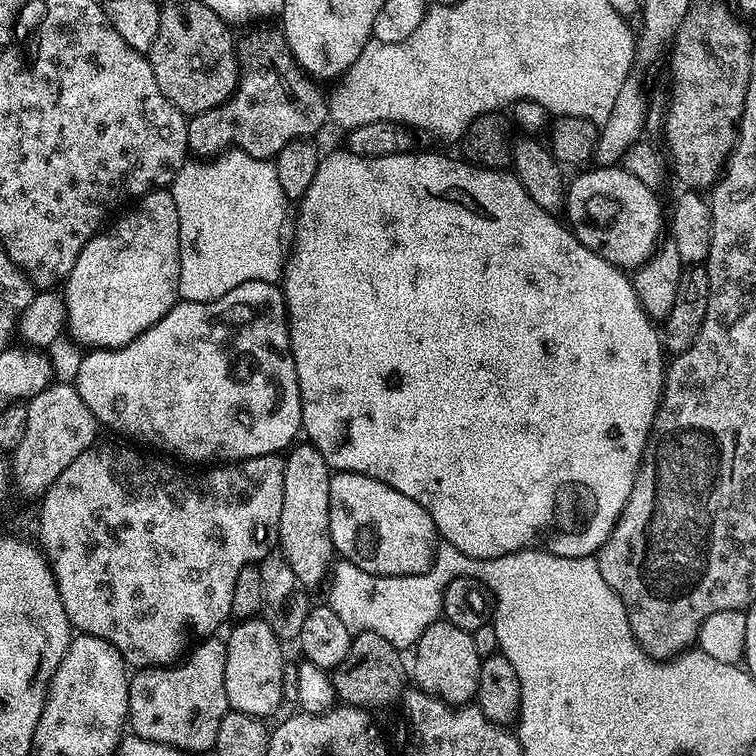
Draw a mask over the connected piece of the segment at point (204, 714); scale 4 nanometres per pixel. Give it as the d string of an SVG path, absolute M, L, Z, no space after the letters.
M204 638L199 641L200 644L196 649L193 647L179 662L171 666L157 666L155 668L139 669L128 681L128 718L127 723L130 725L131 731L137 736L141 736L143 740L149 740L155 744L165 744L171 748L182 750L185 754L192 752L208 752L211 753L216 747L216 739L218 738L218 726L222 726L222 718L230 710L228 707L228 699L226 698L226 643L220 638Z

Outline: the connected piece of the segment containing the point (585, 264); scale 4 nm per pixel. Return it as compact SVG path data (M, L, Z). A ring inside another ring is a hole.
M341 150L341 152L332 152L329 156L327 153L321 159L310 186L298 201L300 209L296 212L296 233L292 236L292 244L290 240L290 251L287 253L282 273L284 306L288 309L288 346L292 349L292 361L300 391L302 406L300 422L303 435L307 443L313 444L319 450L329 469L337 472L361 472L398 490L398 494L406 494L406 498L414 498L414 502L418 502L418 506L422 506L422 510L430 514L439 539L462 550L462 554L470 558L493 560L511 552L522 552L525 548L543 550L566 558L592 556L599 551L605 538L612 532L615 520L620 516L625 500L629 497L632 480L636 476L636 467L663 391L666 356L662 351L660 332L657 325L641 310L633 294L631 279L621 269L606 262L606 258L582 246L579 238L572 233L571 227L563 223L560 225L553 213L542 210L542 206L538 206L538 202L534 202L534 198L526 194L522 182L518 182L516 175L508 170L481 168L480 165L471 163L467 159L459 159L451 160L450 157L439 156L436 152L419 152L419 150L399 152L389 156L359 156L354 152Z

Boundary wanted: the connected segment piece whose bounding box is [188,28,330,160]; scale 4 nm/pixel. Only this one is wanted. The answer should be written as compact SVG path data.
M260 28L257 32L248 32L244 41L238 44L238 63L240 79L236 91L224 104L211 108L188 120L188 151L202 158L210 158L231 148L241 148L259 160L274 158L291 140L315 137L316 131L329 123L329 101L325 93L320 93L321 85L312 76L305 73L299 62L292 56L288 43L284 41L283 31L272 28Z

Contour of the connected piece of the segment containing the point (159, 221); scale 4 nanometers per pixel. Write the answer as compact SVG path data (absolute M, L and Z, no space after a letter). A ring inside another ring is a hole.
M157 190L147 192L139 197L137 204L140 205L137 206L136 212L126 213L121 220L113 222L112 228L105 227L102 234L97 234L90 238L88 244L81 251L80 259L74 262L71 275L62 284L62 287L64 286L62 301L66 313L67 331L72 331L72 336L78 343L89 344L87 347L92 350L126 346L134 338L138 338L138 334L142 334L147 328L154 326L154 322L162 319L178 303L178 293L180 291L180 223L178 222L178 210L176 209L174 198L172 197L171 191Z

